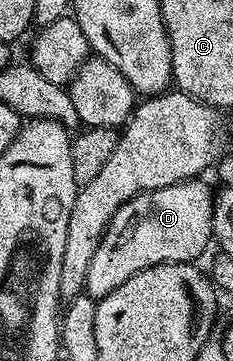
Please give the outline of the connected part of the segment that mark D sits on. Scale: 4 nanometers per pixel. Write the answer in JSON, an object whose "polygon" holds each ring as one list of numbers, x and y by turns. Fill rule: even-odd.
{"polygon":[[195,178,186,180,182,184,164,186,160,190,142,192,139,196,133,196,112,218,112,222,102,235,100,246,96,246,96,254,92,254,92,262,88,265,85,291,95,298,101,298,112,294,128,278,136,273,151,268,157,264,188,264,197,261,197,256,212,244,214,230,214,197,215,193,205,184,205,179]]}

